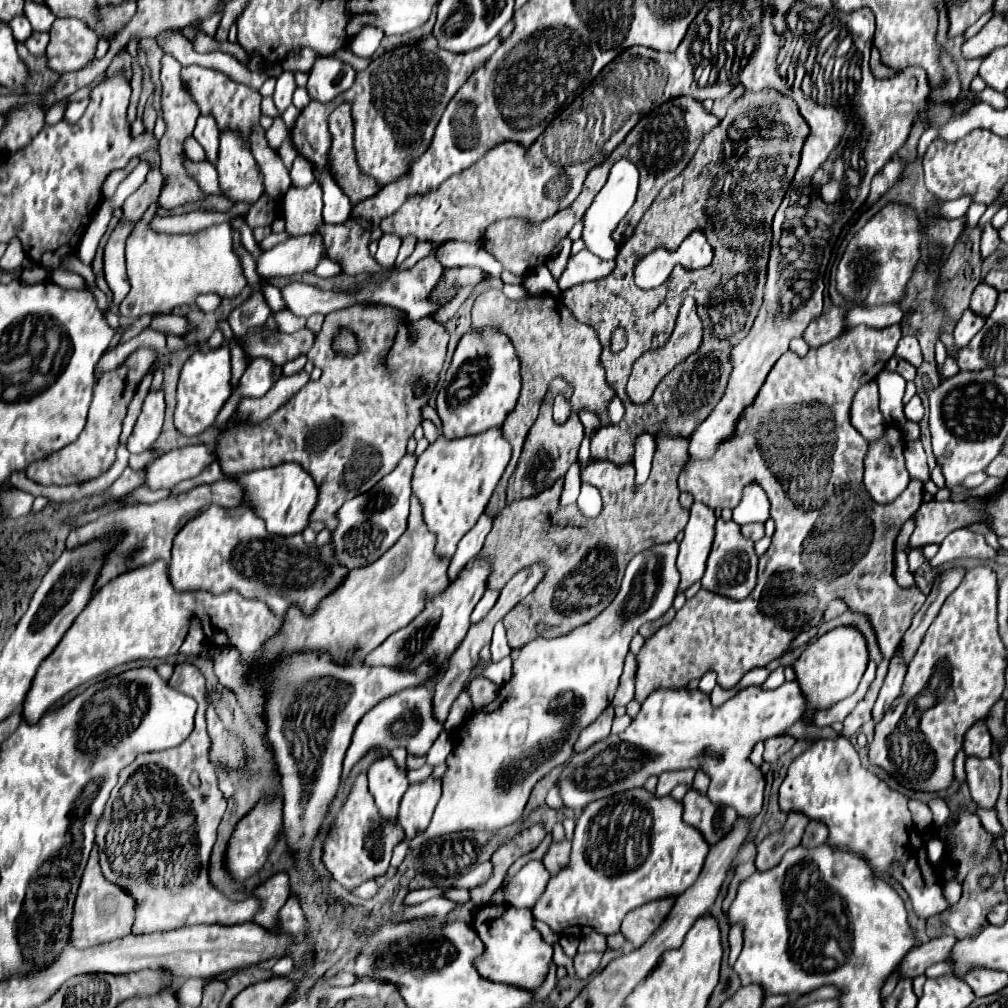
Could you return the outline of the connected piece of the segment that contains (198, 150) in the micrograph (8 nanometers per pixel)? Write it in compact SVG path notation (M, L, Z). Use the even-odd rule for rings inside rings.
M190 137L184 145L186 145L188 159L192 159L192 161L206 161L206 151L194 141L194 137Z

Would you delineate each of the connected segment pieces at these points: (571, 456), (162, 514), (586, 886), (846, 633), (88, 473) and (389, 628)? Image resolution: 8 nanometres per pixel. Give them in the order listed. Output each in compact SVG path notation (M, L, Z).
M548 389L546 397L544 397L544 403L540 407L540 415L534 421L532 429L528 431L528 437L526 437L518 467L516 467L516 471L514 471L514 475L510 477L510 483L508 483L508 501L524 499L524 497L536 495L538 491L550 487L546 483L554 483L558 477L566 475L568 467L578 457L578 447L580 447L582 437L584 437L582 423L578 423L578 419L570 419L564 425L554 423L554 419L552 419L554 393L556 393L554 389Z
M218 479L214 483L204 483L200 487L194 487L186 493L180 493L180 495L172 495L164 501L158 501L158 503L152 503L152 505L146 505L146 503L136 503L136 505L128 505L124 509L118 509L114 513L108 513L104 517L100 517L98 521L94 523L88 523L88 525L82 525L82 527L76 527L70 531L68 535L68 541L66 541L66 547L72 549L72 547L78 547L82 543L88 543L92 539L100 539L100 537L106 537L114 531L124 531L124 539L114 547L114 551L108 553L108 559L100 571L100 579L96 583L96 589L94 593L106 585L108 581L112 581L114 577L130 571L130 569L136 569L140 565L146 565L146 563L152 563L154 559L164 559L164 561L170 561L170 549L172 549L172 541L176 537L176 533L190 521L194 519L198 513L202 513L208 505L218 505L218 507L240 507L244 505L244 487L240 481L236 479Z
M640 787L610 795L610 799L598 799L582 809L574 827L570 863L550 877L546 891L532 907L532 915L534 919L544 921L558 935L568 935L570 931L574 933L584 929L584 925L606 937L614 935L620 931L620 923L628 911L662 897L676 897L684 893L696 881L706 853L708 843L702 839L698 829L682 821L682 803L672 795L654 799L652 793L646 793L646 789Z
M838 627L828 631L826 635L818 637L812 645L802 651L798 661L792 663L792 669L796 673L796 681L800 685L800 691L806 699L806 713L804 721L810 723L812 715L820 709L828 709L836 705L838 701L850 697L868 665L868 651L864 637L854 627Z
M140 347L118 369L104 373L98 385L94 387L94 399L90 403L88 423L80 433L78 441L50 455L48 459L32 463L26 469L26 477L40 485L72 485L72 483L84 483L100 477L114 463L114 453L122 433L122 421L126 417L128 403L134 395L134 389L140 385L144 373L154 361L156 361L156 351L150 347Z
M412 495L408 529L398 543L390 547L378 561L352 569L340 589L328 595L312 617L302 615L298 607L290 607L282 623L282 631L264 647L264 659L276 659L284 651L292 653L300 649L318 649L328 651L336 661L344 661L346 653L352 649L354 659L364 661L364 657L384 643L388 635L406 627L422 611L426 599L432 599L448 587L450 559L438 557L438 553L432 551L434 547L436 539L422 519L418 499Z

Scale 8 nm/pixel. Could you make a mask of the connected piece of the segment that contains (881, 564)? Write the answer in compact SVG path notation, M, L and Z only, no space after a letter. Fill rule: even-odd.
M858 325L852 331L844 333L844 337L838 337L818 349L810 349L804 357L786 351L768 373L754 403L746 407L742 419L738 419L738 427L734 429L732 439L718 447L714 459L694 459L694 463L688 463L686 469L680 473L678 489L682 493L690 493L694 501L704 503L712 509L734 509L740 503L742 489L748 483L758 483L760 487L764 487L770 499L770 515L778 527L778 533L773 534L772 545L766 555L760 557L758 587L754 589L754 593L748 595L746 601L734 603L732 599L700 589L696 597L686 601L686 605L668 625L660 627L650 639L646 639L644 647L638 653L634 699L642 703L646 695L650 695L650 691L660 687L686 687L688 681L702 677L708 671L714 671L718 675L720 687L732 689L746 671L754 667L766 667L770 661L780 659L798 633L816 627L822 621L822 615L832 599L842 599L850 611L866 615L876 633L882 657L890 659L894 655L902 635L912 623L914 613L926 601L920 589L898 587L892 573L896 529L900 529L904 521L914 517L914 511L918 511L918 507L922 505L924 489L922 483L914 479L912 489L906 489L904 501L878 505L870 499L862 483L864 455L868 451L868 443L850 425L850 403L858 387L874 381L876 375L886 367L886 359L894 355L900 337L900 325L892 325L882 331ZM880 581L884 581L886 587L874 587L880 585Z

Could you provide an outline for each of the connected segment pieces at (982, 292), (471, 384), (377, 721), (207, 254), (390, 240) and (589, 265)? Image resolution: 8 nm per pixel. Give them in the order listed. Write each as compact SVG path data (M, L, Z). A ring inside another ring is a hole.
M980 283L974 293L972 293L972 303L970 303L970 309L980 315L980 317L988 317L996 305L996 297L998 297L998 291L986 283Z
M484 327L482 331L474 331L470 329L458 343L458 349L454 353L452 365L446 373L446 381L444 381L444 389L438 391L438 399L436 399L436 407L438 407L438 415L442 419L442 433L448 439L458 439L458 437L468 437L468 435L476 435L482 433L486 429L492 427L502 427L506 415L514 409L518 395L520 395L520 359L514 351L514 345L510 343L510 339L502 333L498 333L494 327Z
M420 685L414 689L406 689L402 693L396 693L388 699L384 699L382 703L378 703L374 709L370 709L354 731L352 743L350 743L346 759L344 759L342 777L346 777L350 773L350 769L366 755L366 751L370 747L382 745L382 741L386 741L388 751L392 751L394 747L404 747L412 755L426 755L426 749L432 747L432 743L444 729L444 725L438 723L438 719L434 719L432 695L434 695L434 691L428 685Z
M146 213L142 217L142 223L134 227L132 235L126 241L126 269L128 269L128 281L132 289L126 295L126 299L120 303L120 315L124 319L138 319L140 315L146 313L174 313L176 309L188 309L202 293L236 297L246 287L246 279L242 275L238 255L232 253L232 229L228 223L214 225L190 235L168 235L168 233L156 233L148 227L148 221L152 217L154 215Z
M382 235L382 239L378 241L378 251L376 251L376 259L378 263L390 267L392 263L396 263L396 255L400 249L400 237L398 235Z
M580 251L576 255L570 255L566 269L558 277L558 287L560 291L566 291L574 285L602 279L608 273L610 273L610 261L604 261L590 251Z

